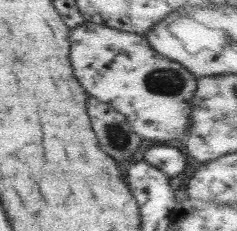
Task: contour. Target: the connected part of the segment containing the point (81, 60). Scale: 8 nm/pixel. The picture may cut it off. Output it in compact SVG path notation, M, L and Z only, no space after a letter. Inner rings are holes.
M85 21L72 28L72 72L88 92L124 115L142 139L170 142L184 140L192 124L192 98L197 88L194 75L179 62L164 57L148 43L145 35L113 29Z

